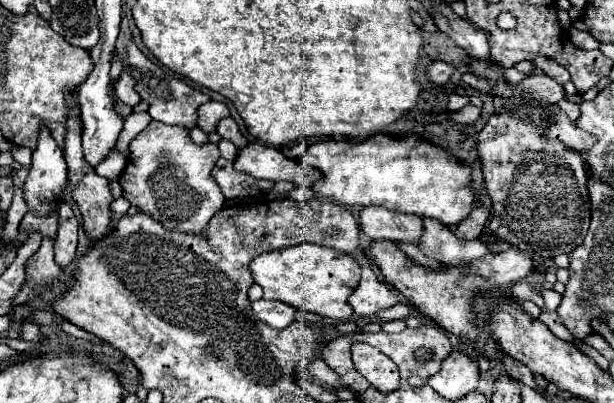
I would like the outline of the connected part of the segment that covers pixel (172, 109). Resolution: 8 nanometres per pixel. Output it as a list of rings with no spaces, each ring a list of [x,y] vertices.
[[[131,39],[127,41],[127,69],[133,73],[135,91],[141,95],[143,101],[149,103],[149,115],[155,121],[169,123],[169,125],[183,125],[187,129],[195,127],[195,123],[197,123],[197,107],[209,101],[209,97],[205,93],[191,87],[187,81],[183,81],[179,77],[167,75],[163,71],[163,67],[157,65],[155,61],[151,61],[147,55],[143,55],[139,51],[139,47]]]

